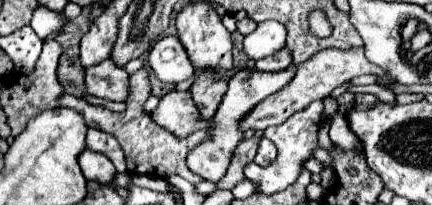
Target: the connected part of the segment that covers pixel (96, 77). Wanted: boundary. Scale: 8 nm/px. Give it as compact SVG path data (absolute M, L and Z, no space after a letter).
M108 58L92 68L86 68L86 90L98 98L124 102L128 96L128 74L124 68L116 68L116 64Z

